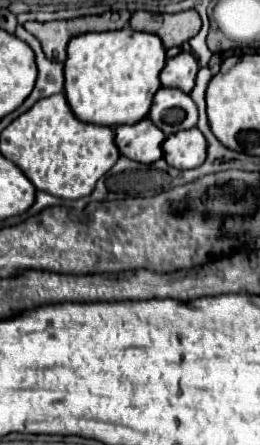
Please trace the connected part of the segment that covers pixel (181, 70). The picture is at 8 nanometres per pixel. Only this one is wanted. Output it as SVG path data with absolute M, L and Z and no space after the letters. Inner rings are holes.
M180 51L176 57L166 61L166 67L160 73L162 87L174 87L184 93L190 93L198 73L198 61L192 53Z

